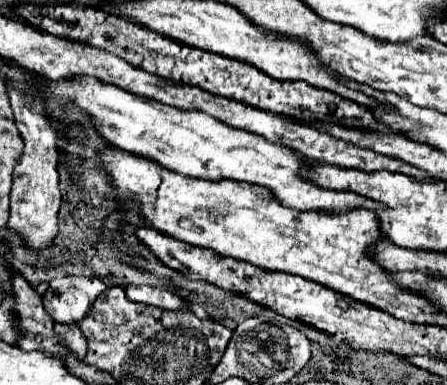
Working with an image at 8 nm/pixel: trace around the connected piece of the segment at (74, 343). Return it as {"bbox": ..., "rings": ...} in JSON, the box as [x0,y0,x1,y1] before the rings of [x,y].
{"bbox":[54,323,88,361],"rings":[[[54,323],[54,329],[56,329],[56,333],[62,335],[62,339],[68,345],[68,349],[72,349],[76,353],[76,357],[82,361],[84,355],[86,355],[86,351],[88,351],[88,343],[86,343],[86,337],[82,335],[80,327],[76,323],[70,323],[70,325]]]}

